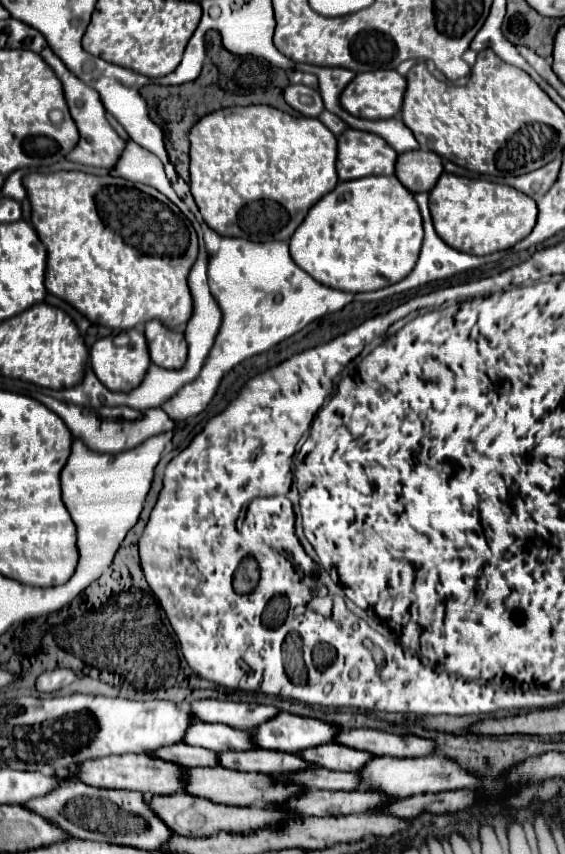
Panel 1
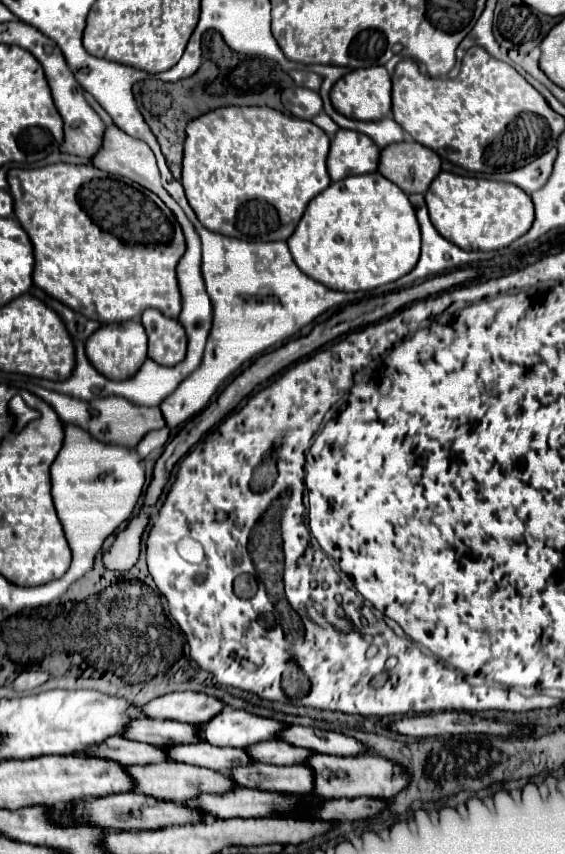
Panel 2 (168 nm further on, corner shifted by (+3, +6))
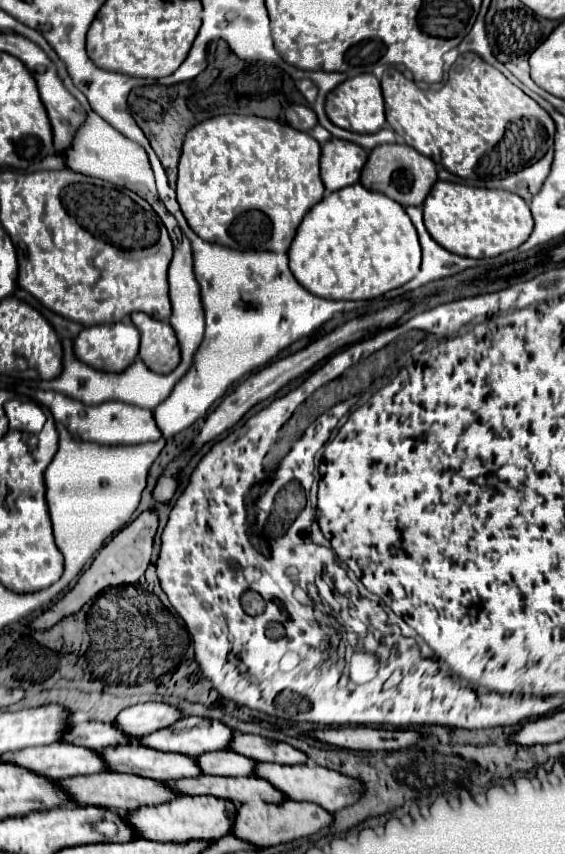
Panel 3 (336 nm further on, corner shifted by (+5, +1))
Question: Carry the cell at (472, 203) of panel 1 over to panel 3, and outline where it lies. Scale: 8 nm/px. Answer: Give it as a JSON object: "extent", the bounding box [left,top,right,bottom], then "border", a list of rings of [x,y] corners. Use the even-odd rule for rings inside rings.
{"extent":[424,182,534,258],"border":[[[436,182],[424,202],[424,224],[430,236],[448,252],[468,258],[494,258],[528,240],[534,220],[528,204],[504,190]]]}

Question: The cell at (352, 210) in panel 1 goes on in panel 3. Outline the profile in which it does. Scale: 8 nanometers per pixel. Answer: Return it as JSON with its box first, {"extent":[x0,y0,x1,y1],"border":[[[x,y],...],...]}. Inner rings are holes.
{"extent":[288,184,420,300],"border":[[[362,184],[346,186],[324,196],[302,220],[288,250],[294,278],[312,294],[328,300],[370,300],[410,282],[420,270],[420,242],[404,208],[384,194],[366,190]]]}

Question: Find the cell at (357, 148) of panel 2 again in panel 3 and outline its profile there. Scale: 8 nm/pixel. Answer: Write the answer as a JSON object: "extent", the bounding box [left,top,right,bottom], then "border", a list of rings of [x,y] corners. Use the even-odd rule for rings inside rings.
{"extent":[320,138,368,192],"border":[[[330,138],[322,146],[320,176],[328,192],[336,192],[344,186],[352,186],[360,180],[360,172],[368,152],[352,142]]]}

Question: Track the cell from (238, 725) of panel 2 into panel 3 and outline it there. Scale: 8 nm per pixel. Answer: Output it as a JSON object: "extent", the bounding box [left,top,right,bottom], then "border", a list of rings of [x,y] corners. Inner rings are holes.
{"extent":[140,716,232,756],"border":[[[188,716],[188,718],[180,718],[168,728],[156,730],[140,738],[140,744],[160,752],[198,756],[212,750],[226,750],[230,736],[232,730],[218,720]]]}

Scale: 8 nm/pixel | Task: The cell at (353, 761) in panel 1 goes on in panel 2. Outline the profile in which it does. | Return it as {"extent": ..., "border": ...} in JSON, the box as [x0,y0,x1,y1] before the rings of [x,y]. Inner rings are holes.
{"extent":[250,741,316,765],"border":[[[262,741],[254,747],[250,747],[250,753],[258,757],[260,763],[272,763],[272,765],[300,765],[306,763],[312,755],[316,755],[312,749],[296,747],[286,741]]]}

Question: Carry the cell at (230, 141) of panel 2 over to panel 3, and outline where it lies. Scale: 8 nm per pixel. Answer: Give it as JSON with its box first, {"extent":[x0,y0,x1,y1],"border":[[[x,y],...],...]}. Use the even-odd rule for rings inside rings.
{"extent":[176,114,324,252],"border":[[[240,114],[208,118],[186,132],[176,182],[180,210],[188,226],[206,242],[242,252],[288,252],[304,214],[324,196],[318,158],[320,144],[310,134],[292,130],[292,126],[288,124],[280,124],[270,118]]]}

